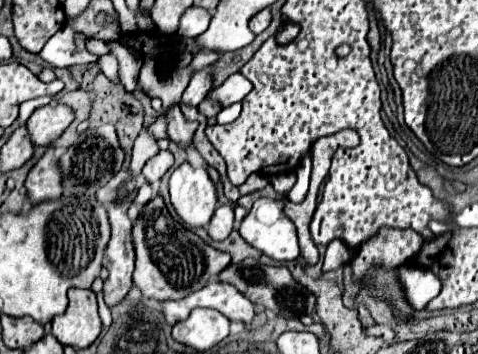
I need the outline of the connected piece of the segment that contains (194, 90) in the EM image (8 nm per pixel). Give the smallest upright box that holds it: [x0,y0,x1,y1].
[181,68,211,106]

